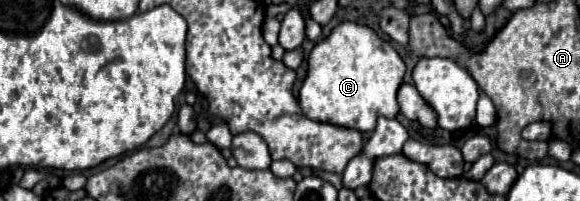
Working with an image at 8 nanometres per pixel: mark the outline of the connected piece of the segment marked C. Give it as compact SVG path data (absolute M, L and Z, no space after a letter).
M344 22L326 40L318 42L308 56L308 74L298 96L302 114L314 122L354 128L362 134L372 132L378 116L398 116L396 92L402 84L404 70L406 66L398 52L386 40L378 38L374 30Z

